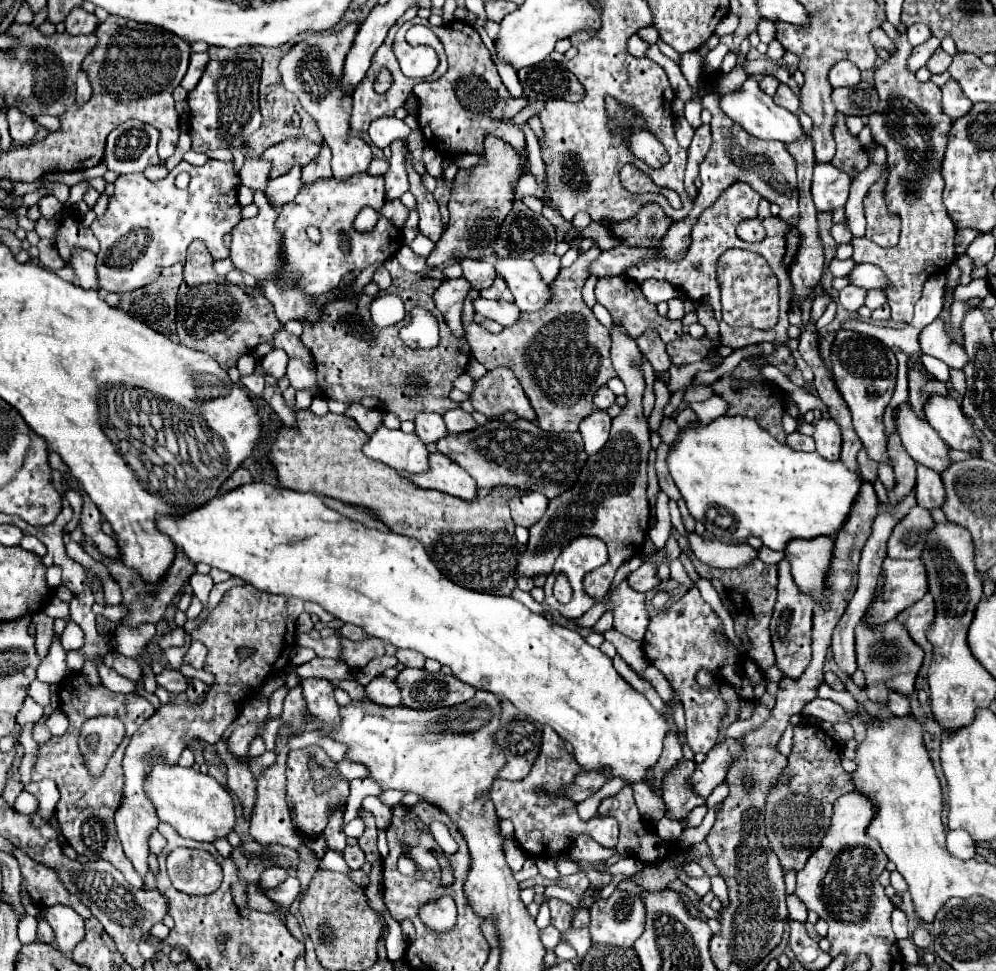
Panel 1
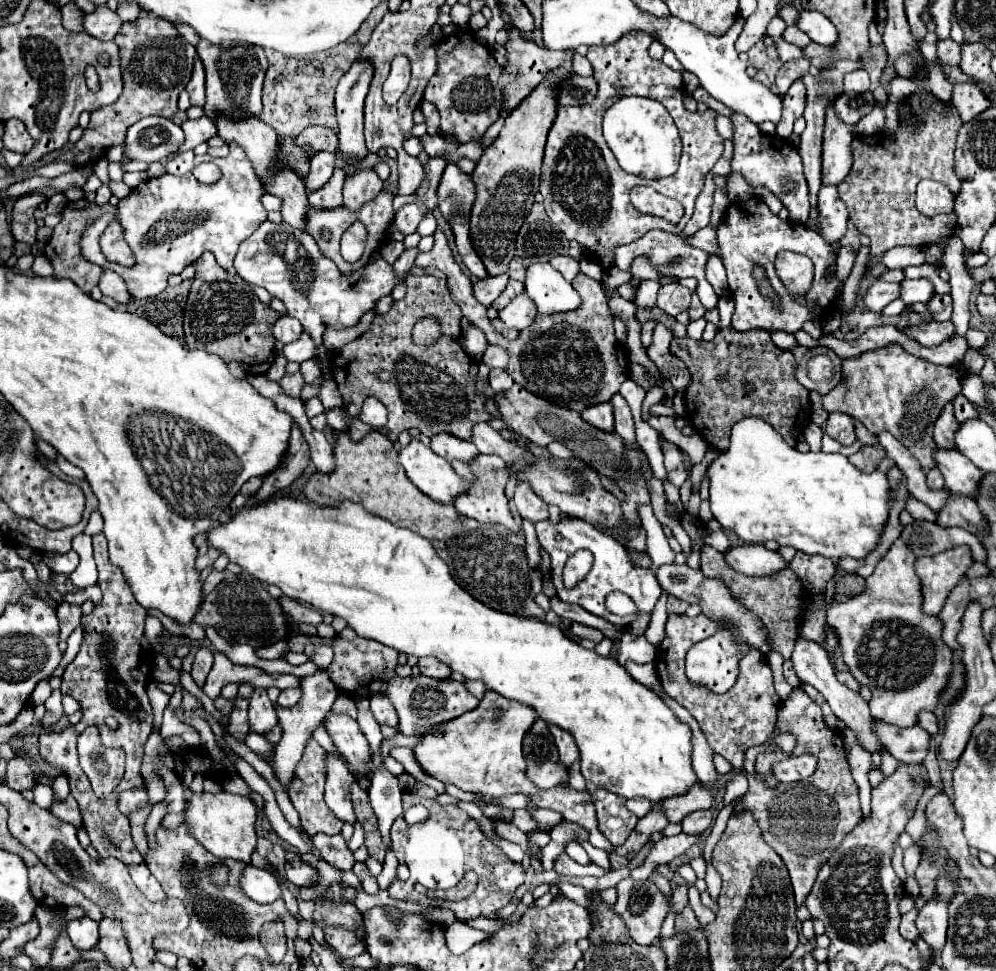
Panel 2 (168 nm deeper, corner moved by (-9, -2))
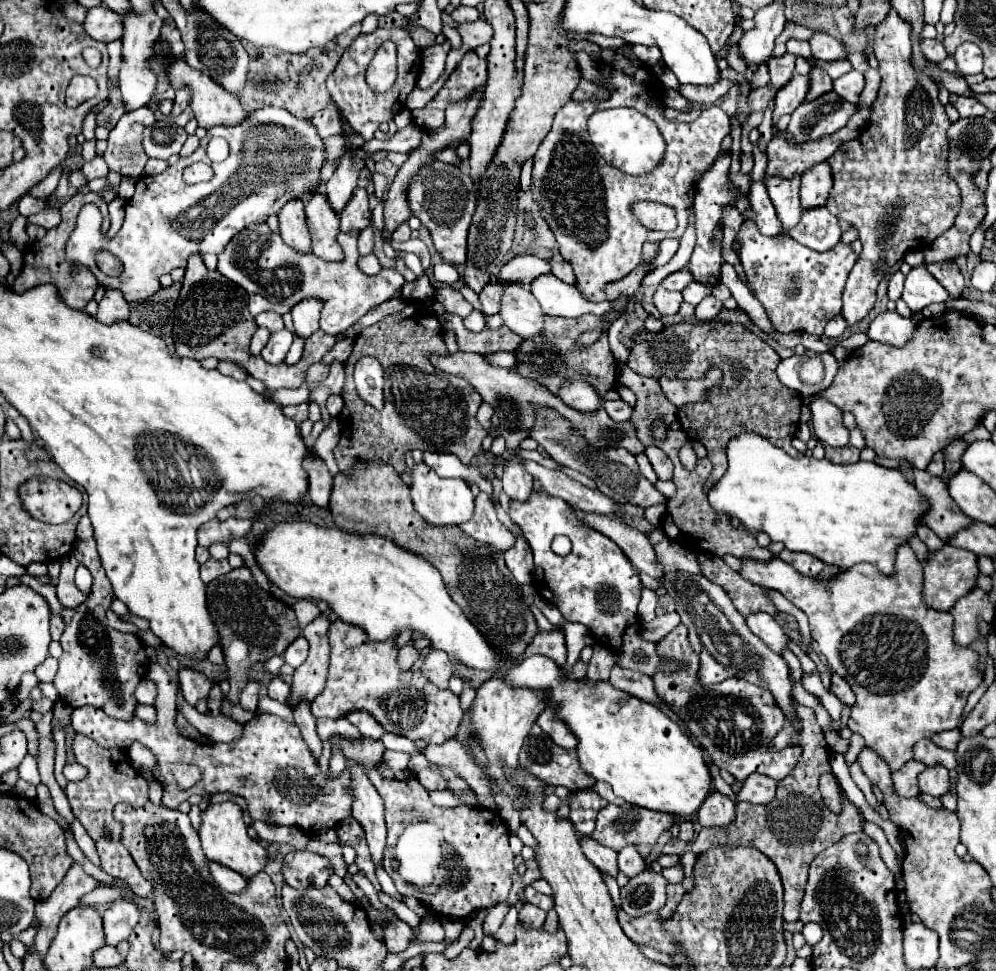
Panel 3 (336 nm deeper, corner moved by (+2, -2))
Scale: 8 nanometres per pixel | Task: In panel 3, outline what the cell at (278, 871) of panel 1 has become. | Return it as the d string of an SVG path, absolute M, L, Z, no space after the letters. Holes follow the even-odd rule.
M307 849L293 851L283 859L283 877L297 889L325 887L333 873L335 871L327 857L311 853Z

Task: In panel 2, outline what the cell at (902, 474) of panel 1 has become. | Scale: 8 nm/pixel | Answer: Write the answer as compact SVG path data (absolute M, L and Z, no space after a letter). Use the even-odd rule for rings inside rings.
M890 343L876 351L866 351L860 357L844 359L842 371L846 381L836 385L824 395L826 411L844 411L858 421L873 435L890 431L896 439L920 461L924 473L934 467L932 449L932 425L944 407L944 401L952 401L960 393L960 379L964 375L962 365L944 367L924 363L906 353L898 343Z

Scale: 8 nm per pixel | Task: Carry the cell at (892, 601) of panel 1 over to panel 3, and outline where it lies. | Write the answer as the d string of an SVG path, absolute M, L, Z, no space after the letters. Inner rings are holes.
M943 545L941 551L931 553L931 559L923 567L925 567L925 601L929 601L929 605L937 611L953 609L957 599L967 595L975 587L975 581L979 577L977 555L953 545Z

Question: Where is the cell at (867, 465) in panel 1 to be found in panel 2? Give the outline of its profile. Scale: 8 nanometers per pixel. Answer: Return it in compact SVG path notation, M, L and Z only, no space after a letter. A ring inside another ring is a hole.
M864 445L858 453L848 457L852 465L856 465L860 471L864 473L872 473L876 471L876 467L880 465L880 461L884 459L884 449L880 445Z

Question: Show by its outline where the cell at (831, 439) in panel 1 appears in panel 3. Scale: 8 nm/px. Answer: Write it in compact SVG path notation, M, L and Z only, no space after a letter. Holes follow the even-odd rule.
M815 397L811 403L811 423L817 439L829 443L831 447L849 445L849 429L843 425L841 409L821 397Z

